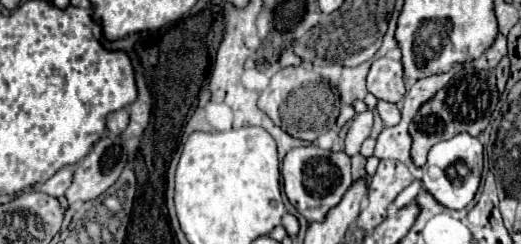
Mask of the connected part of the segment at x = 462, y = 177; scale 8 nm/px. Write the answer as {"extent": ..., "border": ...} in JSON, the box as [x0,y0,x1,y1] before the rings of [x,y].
{"extent":[423,133,483,209],"border":[[[459,133],[453,139],[439,141],[431,147],[427,165],[423,167],[423,185],[425,189],[445,207],[463,209],[477,193],[483,171],[483,145],[477,137],[469,133]]]}

